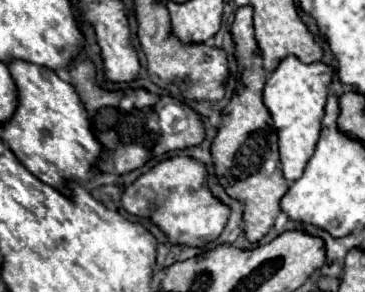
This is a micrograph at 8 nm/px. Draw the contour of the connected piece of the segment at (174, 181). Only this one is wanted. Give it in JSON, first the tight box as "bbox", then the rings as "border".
{"bbox":[121,156,229,248],"border":[[[181,156],[163,160],[147,174],[137,178],[129,188],[125,188],[121,204],[129,214],[153,220],[153,224],[167,236],[171,246],[183,244],[203,248],[223,232],[229,218],[229,208],[215,200],[207,188],[203,164]]]}

